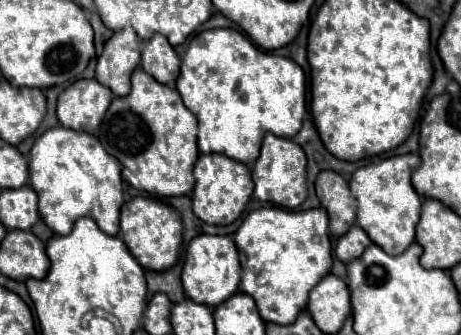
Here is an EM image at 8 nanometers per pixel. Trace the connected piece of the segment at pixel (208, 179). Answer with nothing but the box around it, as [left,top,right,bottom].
[193,153,253,225]

